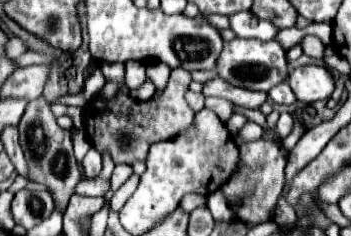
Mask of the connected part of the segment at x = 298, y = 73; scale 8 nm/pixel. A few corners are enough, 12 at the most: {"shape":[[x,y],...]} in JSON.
{"shape":[[303,65],[287,83],[301,103],[329,99],[335,83],[327,67]]}

